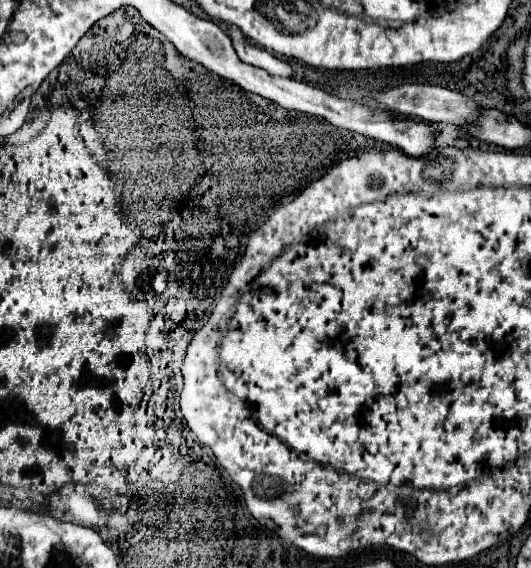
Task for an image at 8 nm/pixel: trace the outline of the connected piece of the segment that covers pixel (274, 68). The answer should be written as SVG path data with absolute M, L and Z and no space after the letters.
M227 26L229 28L229 36L233 40L233 48L237 52L237 56L245 62L245 64L251 64L251 66L257 66L265 72L269 72L271 76L283 76L283 78L295 78L295 70L289 62L285 60L279 60L275 58L271 52L267 50L261 50L261 48L255 48L251 46L245 36L235 28L235 26Z

